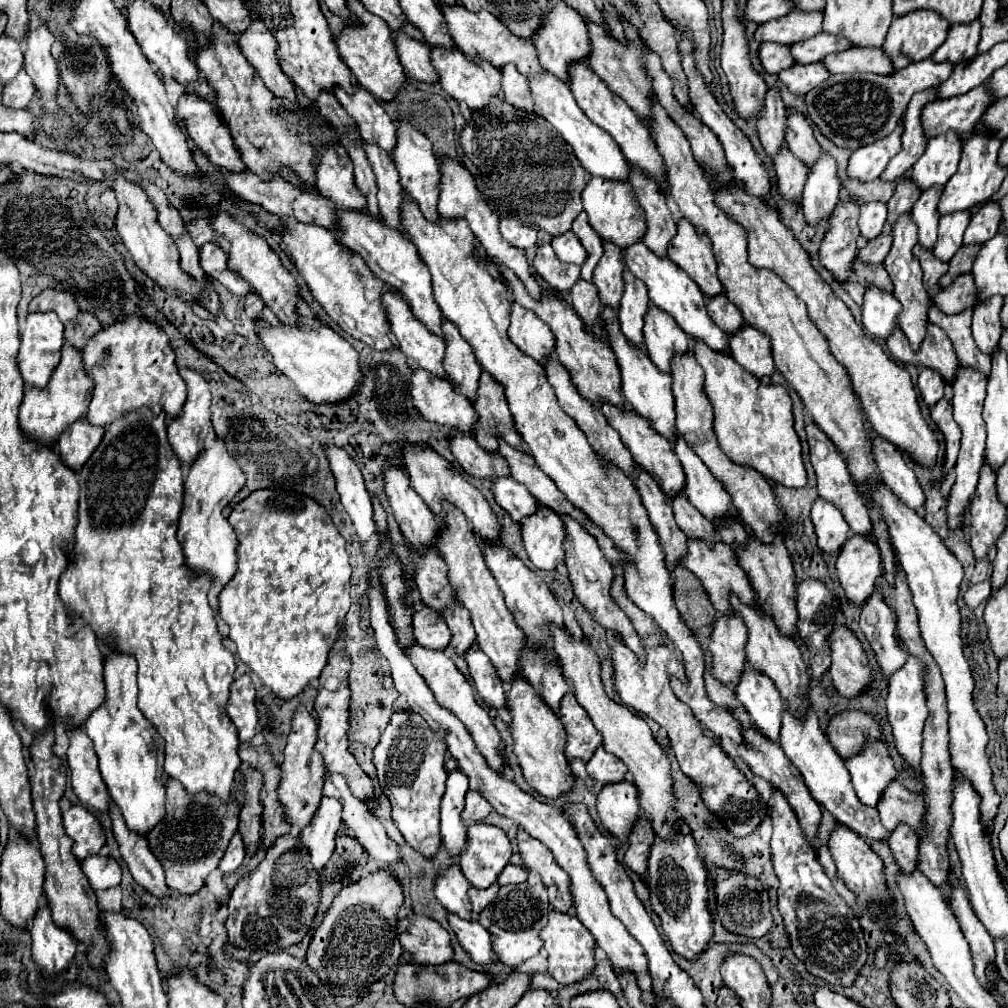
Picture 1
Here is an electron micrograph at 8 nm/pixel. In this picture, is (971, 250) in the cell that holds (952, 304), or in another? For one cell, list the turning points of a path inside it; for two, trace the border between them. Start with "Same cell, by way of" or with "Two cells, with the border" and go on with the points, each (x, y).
Two cells, with the border (939, 289), (948, 288), (951, 285), (951, 282), (953, 282), (953, 280), (956, 280), (960, 275), (972, 273)

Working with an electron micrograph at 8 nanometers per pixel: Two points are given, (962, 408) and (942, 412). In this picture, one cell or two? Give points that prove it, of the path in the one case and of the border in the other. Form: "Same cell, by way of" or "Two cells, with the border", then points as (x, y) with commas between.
Two cells, with the border (952, 403), (955, 422), (957, 422), (962, 432), (960, 450), (954, 468)

